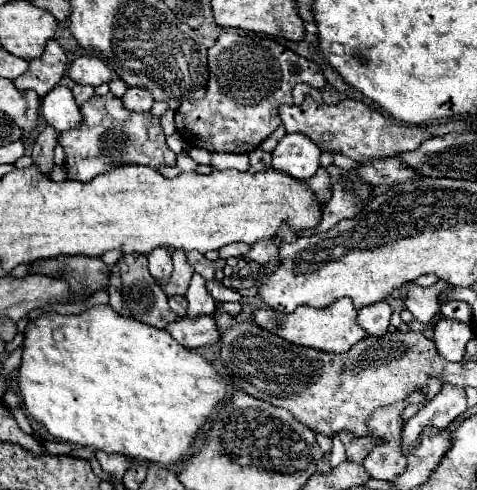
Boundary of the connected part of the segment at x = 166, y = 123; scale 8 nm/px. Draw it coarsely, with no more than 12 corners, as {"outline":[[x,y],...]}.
{"outline":[[168,110],[160,124],[166,136],[176,131],[175,112]]}

